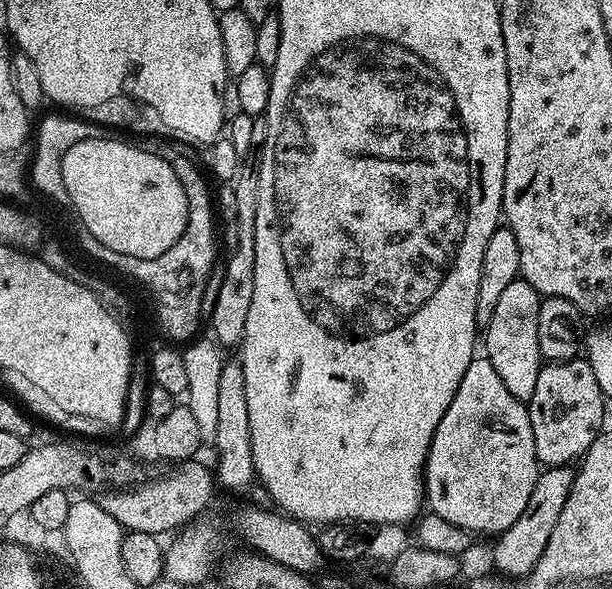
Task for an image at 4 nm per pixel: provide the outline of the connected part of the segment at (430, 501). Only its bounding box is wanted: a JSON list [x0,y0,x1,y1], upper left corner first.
[424,356,540,536]

